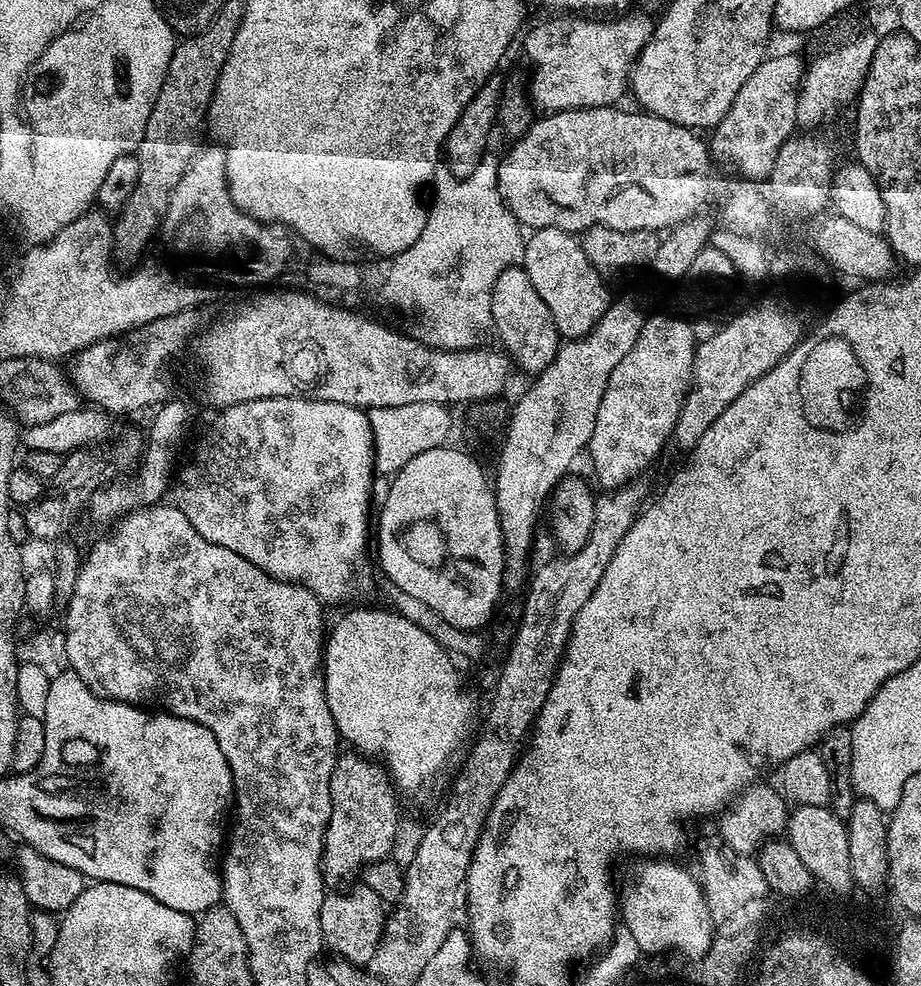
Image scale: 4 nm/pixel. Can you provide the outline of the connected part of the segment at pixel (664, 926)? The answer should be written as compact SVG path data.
M644 858L632 868L632 876L636 880L629 882L622 888L622 895L618 900L619 915L624 915L623 927L634 934L634 942L638 942L641 953L644 954L677 954L681 952L688 958L701 958L706 955L713 938L713 926L710 910L704 900L701 881L694 878L684 868L672 864L668 858Z

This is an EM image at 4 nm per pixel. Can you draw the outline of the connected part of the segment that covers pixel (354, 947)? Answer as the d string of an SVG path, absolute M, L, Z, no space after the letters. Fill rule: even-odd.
M362 882L353 883L348 887L343 890L329 891L324 897L320 911L324 944L332 947L336 951L333 953L336 953L339 959L368 966L371 965L380 940L384 937L386 905L378 898L378 894L374 894L374 890L370 890L370 886ZM352 886L353 888L348 888ZM344 890L345 892L340 892Z

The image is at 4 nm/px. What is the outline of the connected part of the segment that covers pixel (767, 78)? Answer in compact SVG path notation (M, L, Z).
M769 55L746 80L734 106L711 133L711 151L726 163L733 164L741 177L757 182L763 181L763 176L764 179L771 177L778 150L797 131L805 71L805 61L796 56Z

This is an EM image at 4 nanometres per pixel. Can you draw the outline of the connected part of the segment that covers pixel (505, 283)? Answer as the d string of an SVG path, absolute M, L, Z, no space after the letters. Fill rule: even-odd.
M523 266L507 268L498 274L492 295L492 327L504 343L503 351L515 365L517 362L522 371L531 374L546 370L546 366L554 362L562 343L560 331L554 326L554 318L550 318L546 302L542 302L538 290L534 290L534 282L530 282L530 274L526 274Z

